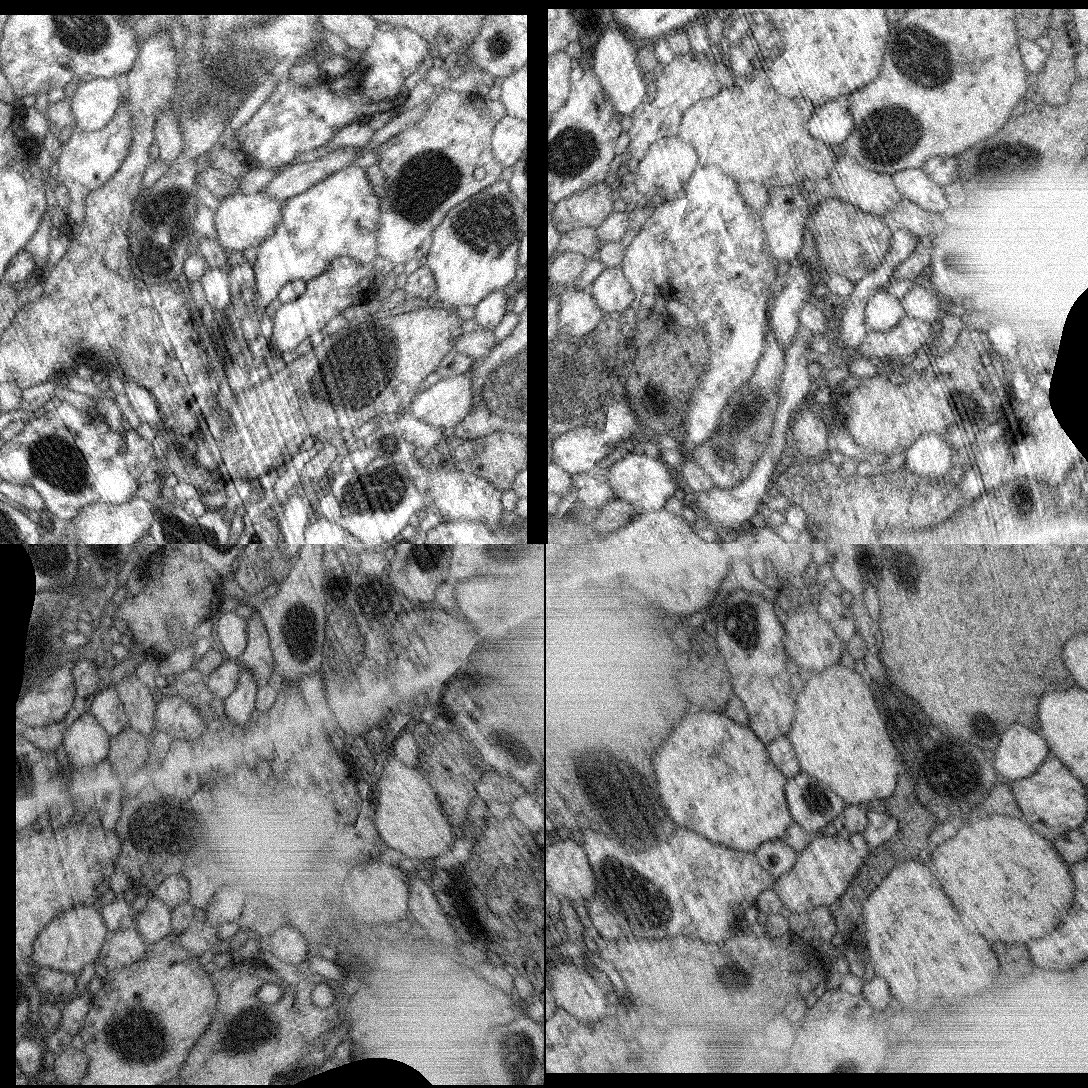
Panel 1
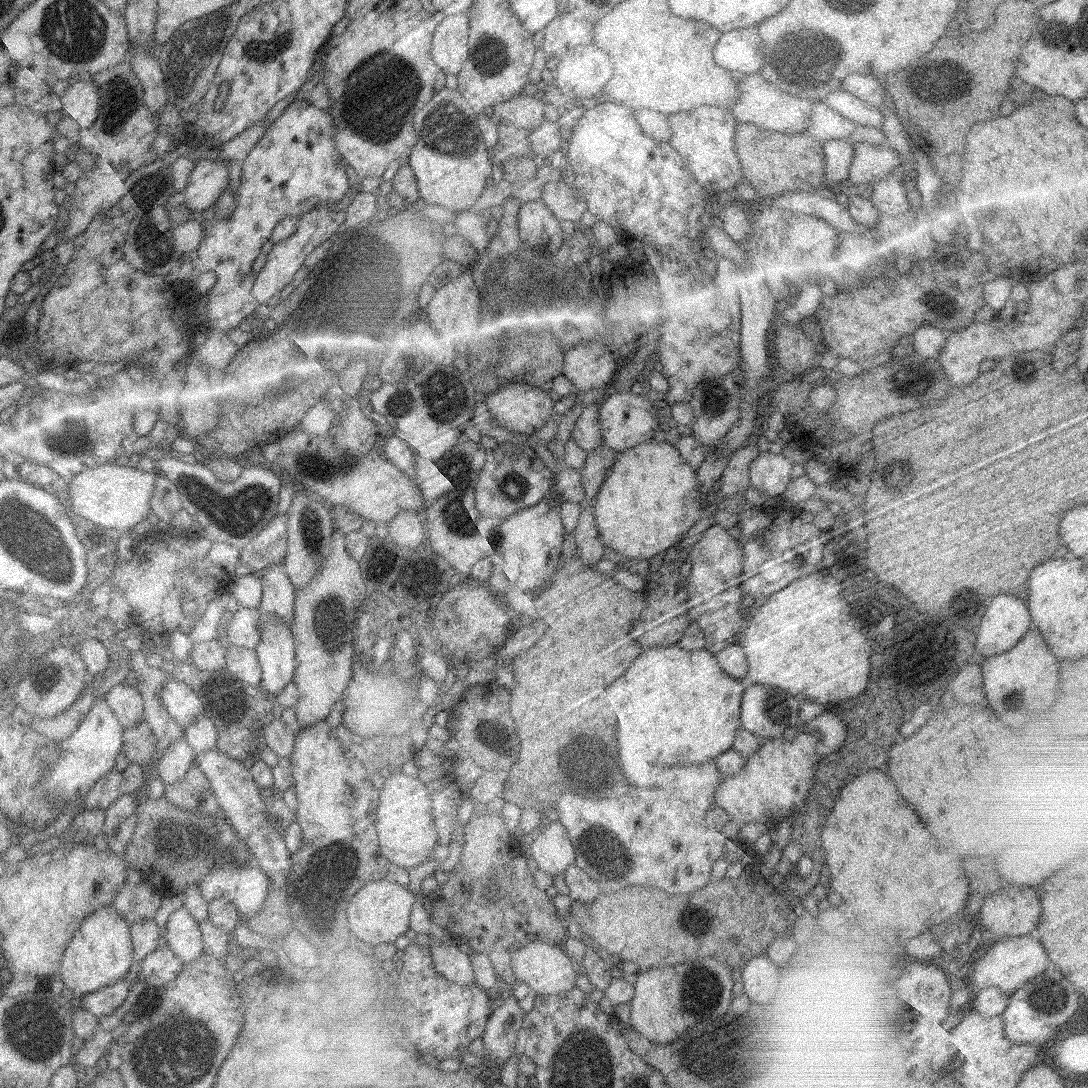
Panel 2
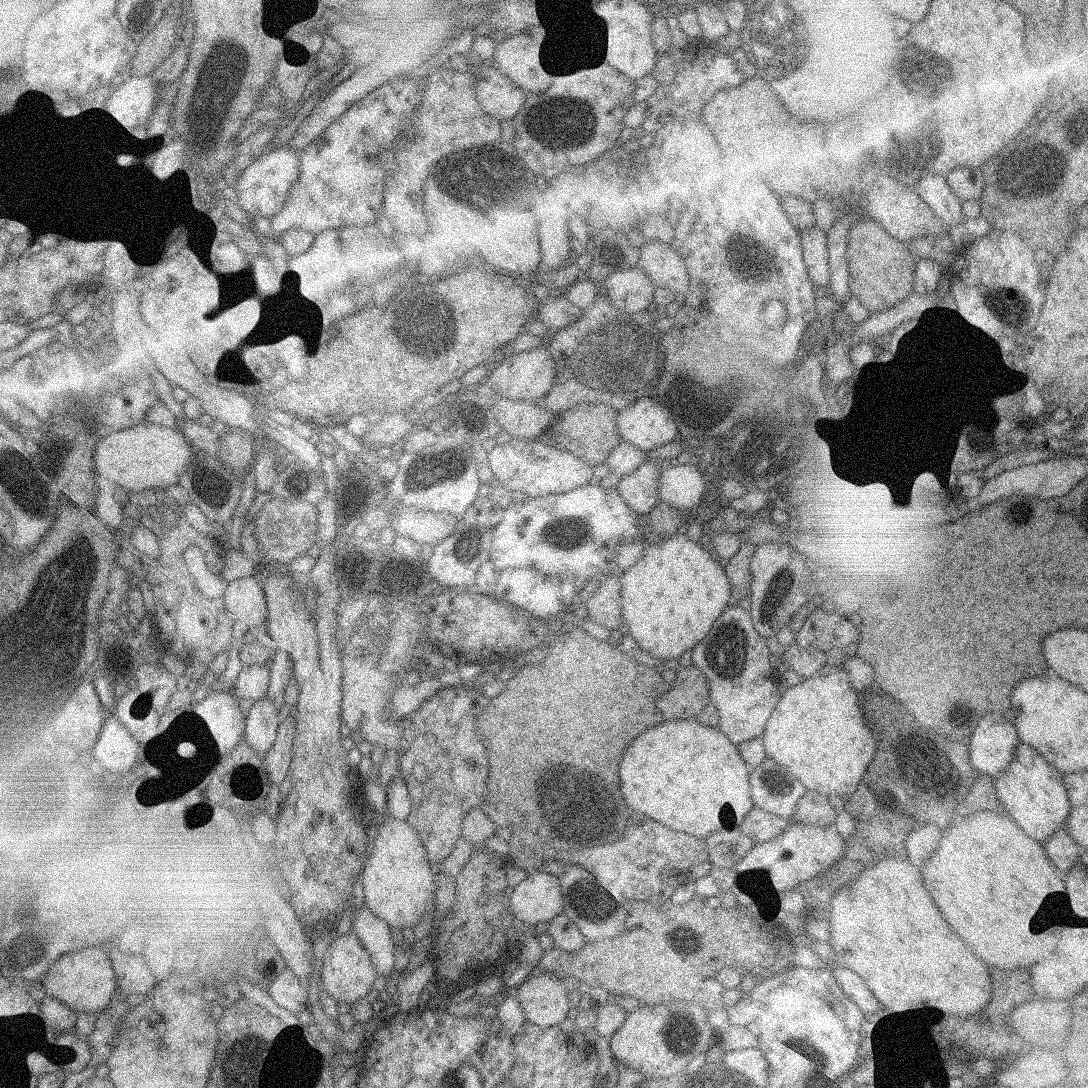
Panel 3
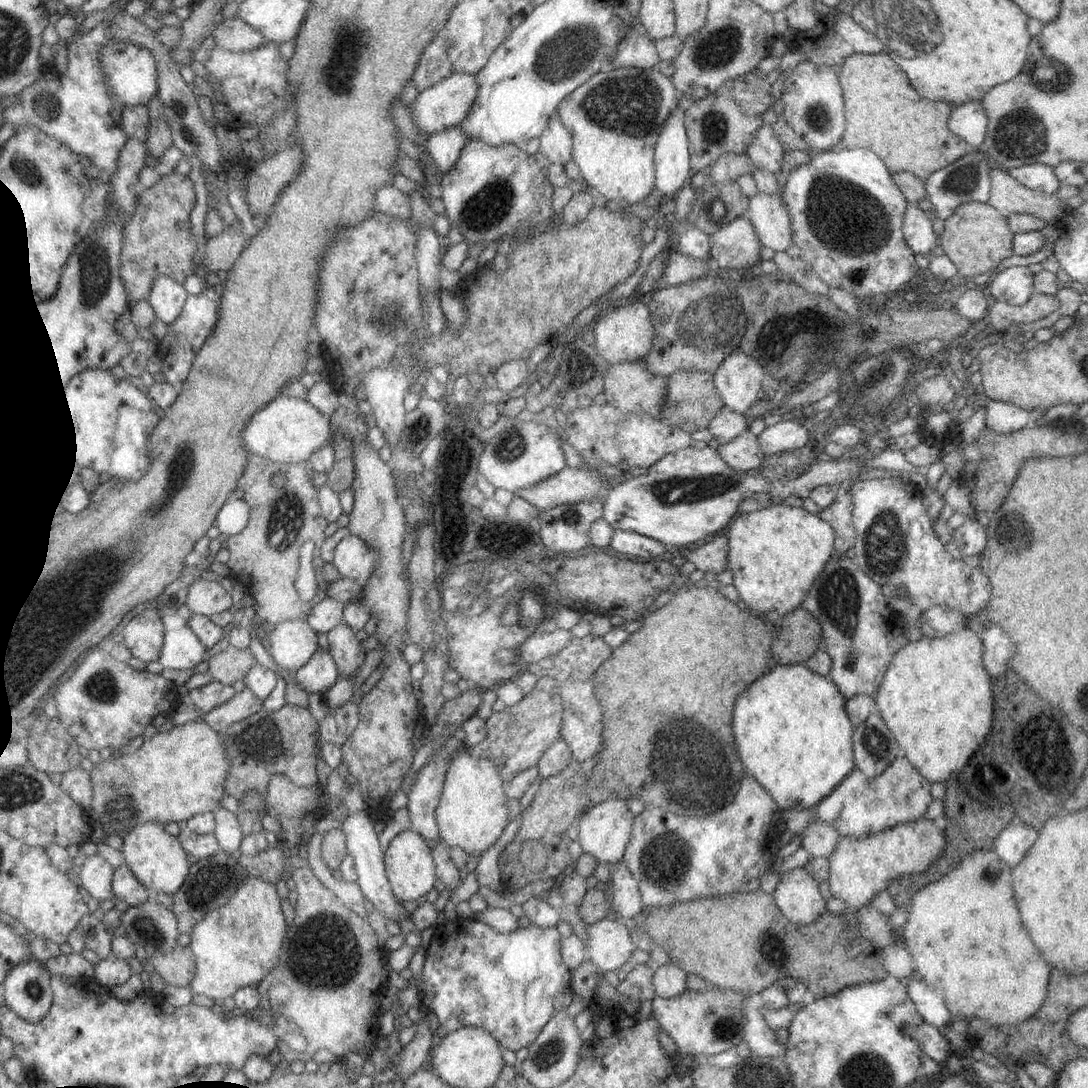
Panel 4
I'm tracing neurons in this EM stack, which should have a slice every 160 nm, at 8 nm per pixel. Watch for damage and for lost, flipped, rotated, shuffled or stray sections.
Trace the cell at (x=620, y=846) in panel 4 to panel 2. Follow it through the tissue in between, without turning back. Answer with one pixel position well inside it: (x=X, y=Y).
(x=552, y=849)

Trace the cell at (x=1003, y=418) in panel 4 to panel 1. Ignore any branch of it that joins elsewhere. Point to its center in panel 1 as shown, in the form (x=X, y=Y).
(x=931, y=457)

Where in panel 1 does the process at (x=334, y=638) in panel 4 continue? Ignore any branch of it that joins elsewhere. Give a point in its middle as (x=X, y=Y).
(x=258, y=658)

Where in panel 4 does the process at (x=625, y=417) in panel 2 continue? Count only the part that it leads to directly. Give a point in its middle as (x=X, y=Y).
(x=785, y=436)

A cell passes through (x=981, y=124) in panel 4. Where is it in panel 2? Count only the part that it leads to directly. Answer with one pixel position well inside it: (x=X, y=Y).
(x=739, y=52)

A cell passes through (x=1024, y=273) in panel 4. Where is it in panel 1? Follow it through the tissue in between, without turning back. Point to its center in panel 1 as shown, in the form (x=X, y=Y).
(x=882, y=310)

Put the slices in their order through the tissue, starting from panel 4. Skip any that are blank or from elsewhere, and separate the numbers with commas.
4, 3, 1, 2

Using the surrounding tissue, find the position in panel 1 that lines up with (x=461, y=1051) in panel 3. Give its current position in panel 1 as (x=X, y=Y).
(x=517, y=1018)

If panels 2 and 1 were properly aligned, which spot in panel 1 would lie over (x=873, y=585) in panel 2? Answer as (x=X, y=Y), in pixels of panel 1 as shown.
(x=887, y=689)

